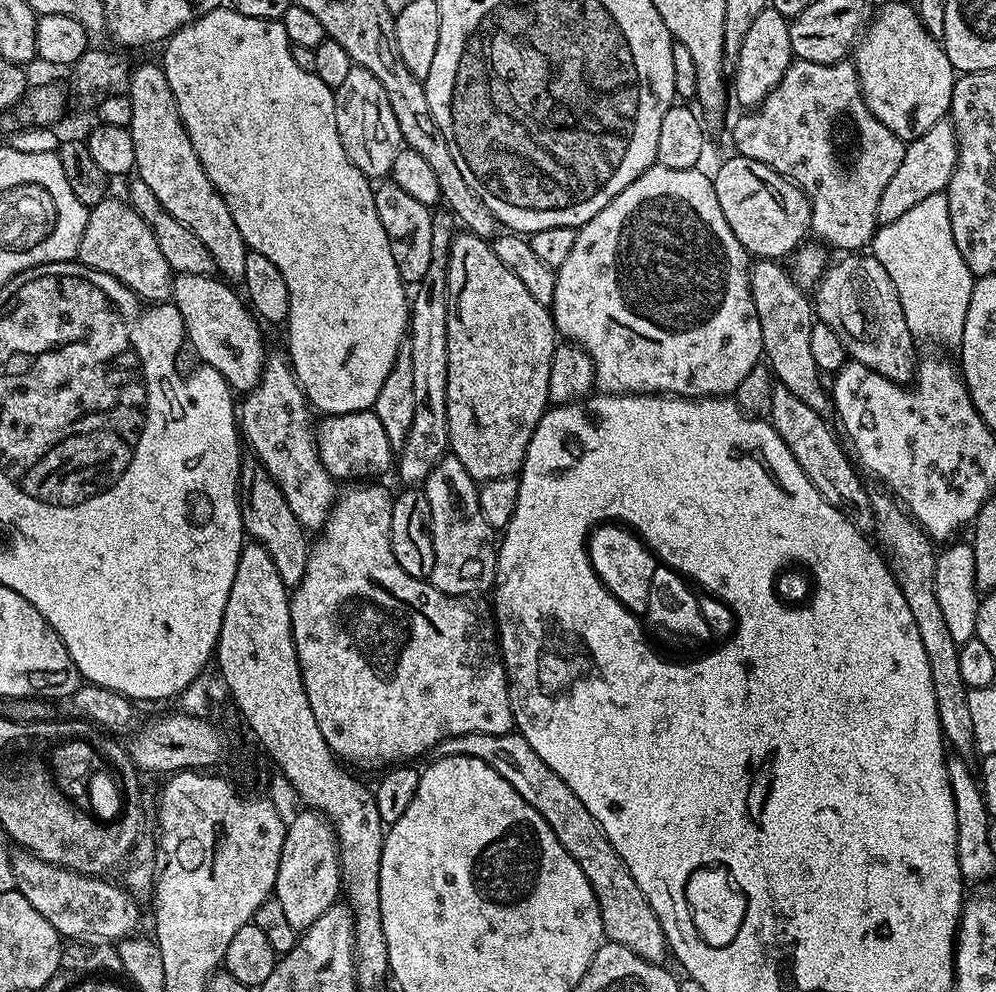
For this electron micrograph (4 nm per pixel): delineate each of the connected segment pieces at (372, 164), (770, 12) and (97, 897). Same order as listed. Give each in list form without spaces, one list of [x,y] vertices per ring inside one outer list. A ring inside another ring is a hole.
[[[354,66],[347,75],[346,82],[334,91],[334,122],[338,122],[342,150],[346,150],[350,162],[354,162],[354,166],[358,166],[358,170],[362,170],[362,174],[366,174],[369,180],[376,182],[387,177],[394,166],[394,158],[398,158],[402,141],[398,118],[394,118],[394,110],[390,110],[390,98],[386,98],[382,82],[378,82],[378,78],[370,74],[370,70]]]
[[[769,6],[754,18],[750,30],[746,33],[746,39],[742,42],[742,50],[734,58],[736,64],[736,88],[734,84],[734,100],[741,104],[741,109],[751,110],[758,108],[782,82],[782,74],[792,64],[794,59],[790,46],[790,30],[788,29],[789,17],[781,14],[778,9]]]
[[[16,850],[11,853],[12,873],[16,883],[15,891],[22,893],[26,902],[54,926],[54,930],[61,938],[74,940],[91,940],[93,942],[119,942],[137,931],[140,924],[140,908],[137,899],[126,891],[119,883],[107,884],[107,879],[94,876],[83,876],[69,868],[59,868],[57,864],[46,862],[38,858],[33,852]]]

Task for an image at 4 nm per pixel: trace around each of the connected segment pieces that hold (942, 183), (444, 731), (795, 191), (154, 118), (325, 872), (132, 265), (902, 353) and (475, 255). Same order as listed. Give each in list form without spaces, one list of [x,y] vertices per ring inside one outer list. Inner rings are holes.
[[[951,119],[934,122],[934,126],[926,130],[926,134],[922,134],[905,147],[902,166],[894,170],[894,178],[890,178],[886,190],[882,190],[882,199],[878,202],[877,225],[898,222],[898,218],[902,218],[906,210],[918,206],[918,202],[930,198],[930,194],[944,192],[956,169],[957,158],[956,131]]]
[[[360,482],[355,486],[348,488],[339,493],[338,503],[333,507],[328,520],[324,523],[320,541],[311,545],[308,561],[306,562],[306,574],[302,578],[302,582],[298,587],[291,589],[290,592],[290,614],[292,615],[292,637],[296,643],[296,657],[300,660],[300,674],[304,689],[306,690],[306,698],[310,698],[310,710],[314,710],[314,718],[318,722],[318,730],[322,730],[322,738],[326,738],[326,742],[330,746],[330,750],[336,753],[341,761],[353,760],[356,764],[384,764],[383,766],[396,766],[401,762],[412,762],[415,756],[431,753],[434,746],[438,746],[438,742],[442,742],[446,738],[454,738],[455,736],[465,736],[466,734],[506,734],[513,731],[512,711],[510,710],[510,694],[508,693],[508,675],[504,669],[504,660],[500,657],[500,645],[498,643],[498,633],[495,623],[490,622],[476,608],[471,608],[467,599],[458,596],[448,596],[442,590],[438,590],[428,580],[419,580],[410,574],[406,574],[406,570],[402,570],[402,566],[398,566],[398,558],[394,558],[394,550],[392,549],[392,535],[390,534],[390,518],[392,517],[392,501],[393,493],[388,493],[386,489],[380,485],[380,482]]]
[[[732,154],[732,157],[717,172],[714,172],[712,185],[714,194],[718,194],[718,206],[722,206],[722,214],[726,218],[726,223],[730,225],[730,230],[734,230],[734,238],[742,242],[749,257],[779,261],[784,258],[780,256],[791,257],[796,249],[805,243],[812,226],[810,202],[797,184],[793,184],[770,166],[762,162],[754,162],[754,158]]]
[[[159,63],[136,64],[131,69],[127,95],[132,119],[127,129],[134,138],[135,175],[154,190],[154,198],[158,198],[167,212],[202,238],[202,246],[210,250],[215,271],[225,281],[243,281],[246,254],[250,249],[244,244],[242,234],[238,234],[238,226],[234,226],[222,194],[218,194],[210,178],[206,178],[206,170],[202,170],[202,162],[198,162],[198,154],[194,154],[194,146],[190,146],[190,134],[186,134],[163,67]]]
[[[300,810],[293,820],[287,821],[284,829],[284,841],[278,858],[278,878],[274,899],[282,902],[282,911],[286,913],[290,926],[303,930],[314,926],[314,921],[321,914],[326,914],[326,910],[330,910],[332,904],[337,903],[341,892],[340,848],[336,844],[336,831],[328,823],[327,816],[311,810]]]
[[[109,198],[88,209],[86,230],[82,234],[78,259],[94,270],[102,270],[125,284],[141,302],[163,304],[172,299],[174,273],[166,262],[154,230],[128,203],[127,199]]]
[[[848,254],[840,259],[844,260],[829,263],[814,289],[815,319],[838,334],[845,353],[855,363],[896,384],[911,385],[916,378],[918,344],[906,326],[906,314],[902,314],[902,302],[890,274],[871,254]]]
[[[457,231],[448,255],[446,418],[451,455],[466,466],[473,480],[483,482],[519,473],[530,438],[550,407],[550,358],[554,358],[557,343],[558,333],[551,311],[534,302],[530,290],[502,266],[491,243],[470,231]]]

